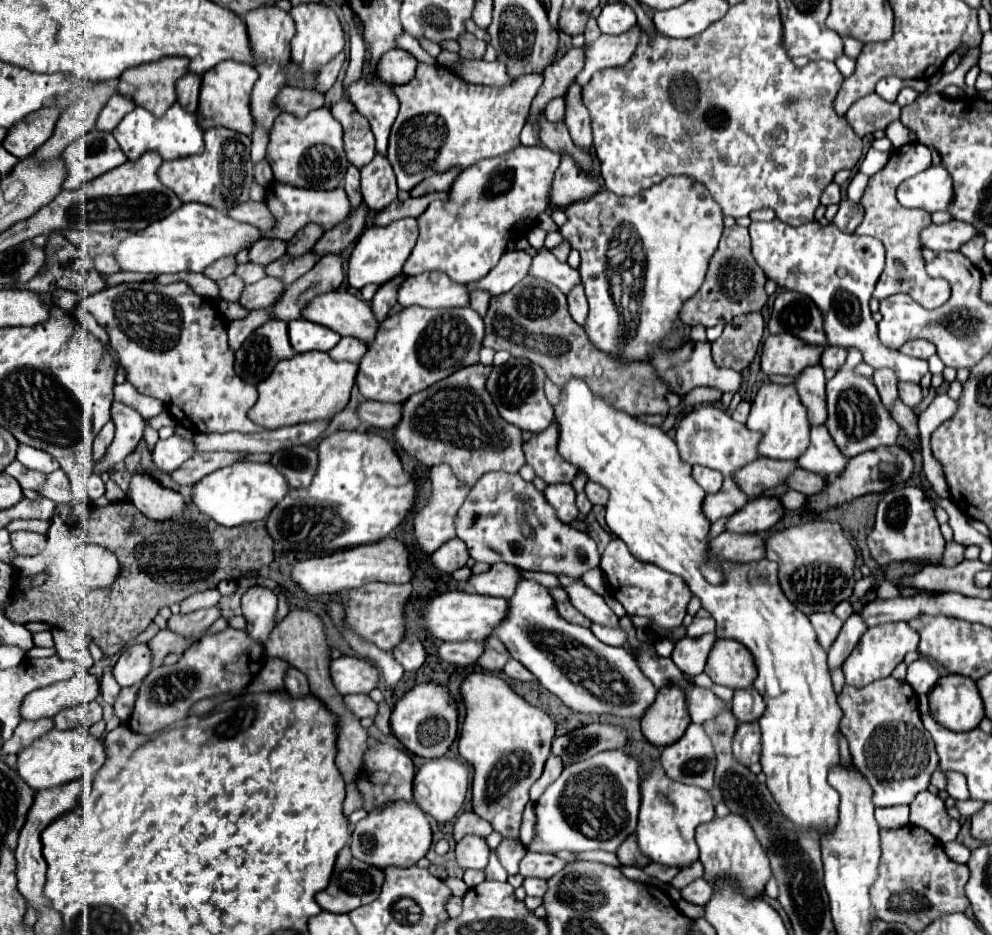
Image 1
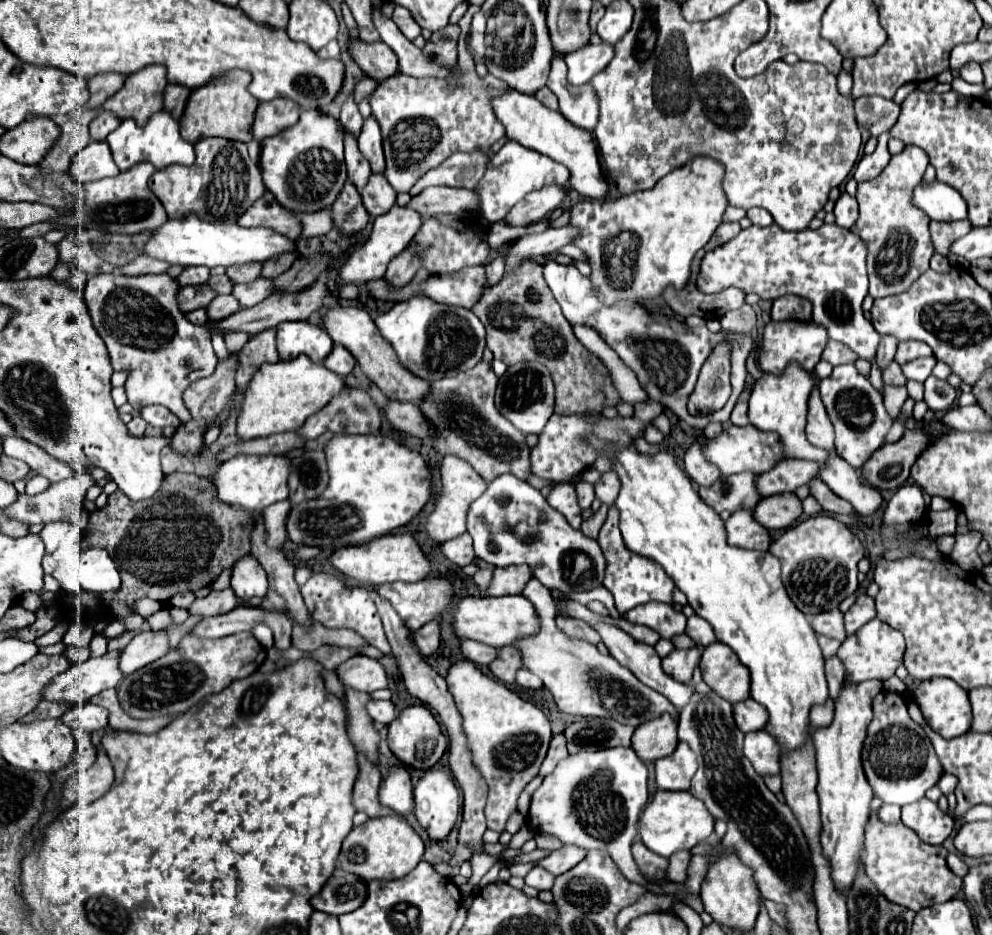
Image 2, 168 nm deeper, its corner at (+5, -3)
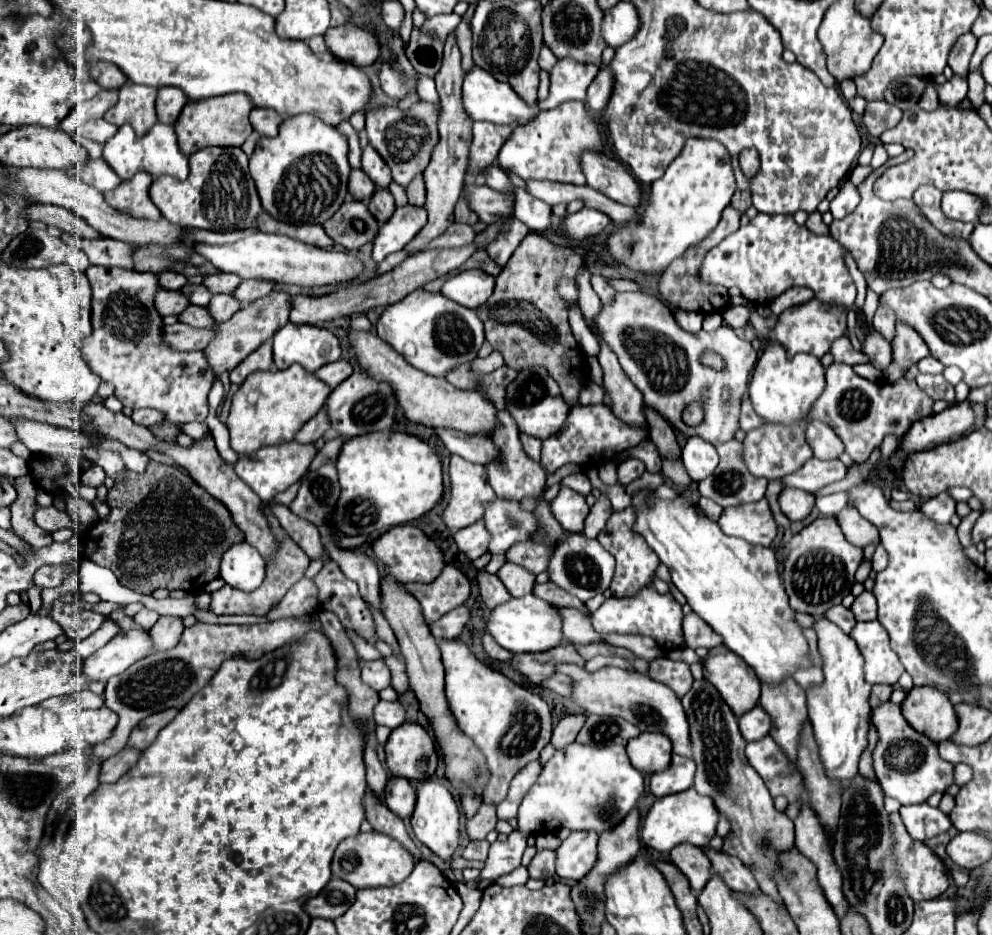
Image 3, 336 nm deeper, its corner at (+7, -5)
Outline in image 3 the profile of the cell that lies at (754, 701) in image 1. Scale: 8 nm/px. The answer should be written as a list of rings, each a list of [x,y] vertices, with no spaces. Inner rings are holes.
[[[754,706],[752,710],[748,710],[746,714],[742,714],[742,716],[738,718],[738,726],[740,726],[742,736],[744,736],[748,742],[752,742],[752,740],[764,738],[764,736],[768,734],[768,730],[770,730],[772,724],[770,724],[768,714],[766,714],[760,706]]]

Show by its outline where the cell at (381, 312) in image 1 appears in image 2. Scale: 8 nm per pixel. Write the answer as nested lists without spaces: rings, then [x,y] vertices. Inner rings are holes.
[[[406,248],[388,264],[388,270],[386,270],[386,280],[400,288],[400,286],[406,286],[414,274],[418,270],[418,260],[414,260],[414,256],[410,256],[410,252],[406,252]]]

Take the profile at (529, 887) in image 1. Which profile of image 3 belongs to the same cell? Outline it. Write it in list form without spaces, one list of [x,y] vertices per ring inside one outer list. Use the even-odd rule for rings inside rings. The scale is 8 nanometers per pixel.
[[[542,850],[534,856],[534,860],[530,862],[528,866],[528,872],[530,872],[530,878],[534,880],[548,880],[548,878],[556,878],[556,872],[554,872],[554,860],[556,860],[556,854],[552,850]]]

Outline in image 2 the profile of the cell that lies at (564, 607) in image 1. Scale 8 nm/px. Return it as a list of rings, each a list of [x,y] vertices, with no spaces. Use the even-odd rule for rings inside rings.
[[[558,616],[556,618],[556,626],[570,638],[578,638],[578,640],[586,640],[586,642],[592,642],[592,644],[598,644],[600,642],[600,636],[594,628],[590,628],[586,622],[582,620],[576,620],[576,618],[564,618],[564,616]]]

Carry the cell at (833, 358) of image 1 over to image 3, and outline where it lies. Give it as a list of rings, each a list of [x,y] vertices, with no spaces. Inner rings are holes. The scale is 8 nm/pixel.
[[[844,334],[840,338],[836,338],[832,342],[832,348],[830,348],[830,354],[834,356],[834,362],[844,362],[844,364],[850,364],[850,366],[856,366],[856,364],[866,364],[868,358],[864,352],[856,352],[850,344],[850,338]]]

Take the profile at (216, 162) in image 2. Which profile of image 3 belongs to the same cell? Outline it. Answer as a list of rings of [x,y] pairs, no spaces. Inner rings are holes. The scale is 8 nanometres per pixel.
[[[208,146],[190,156],[190,176],[178,180],[160,176],[150,186],[150,198],[160,208],[162,216],[182,228],[204,228],[214,232],[230,232],[250,228],[260,214],[262,204],[248,174],[248,156],[242,148]]]

